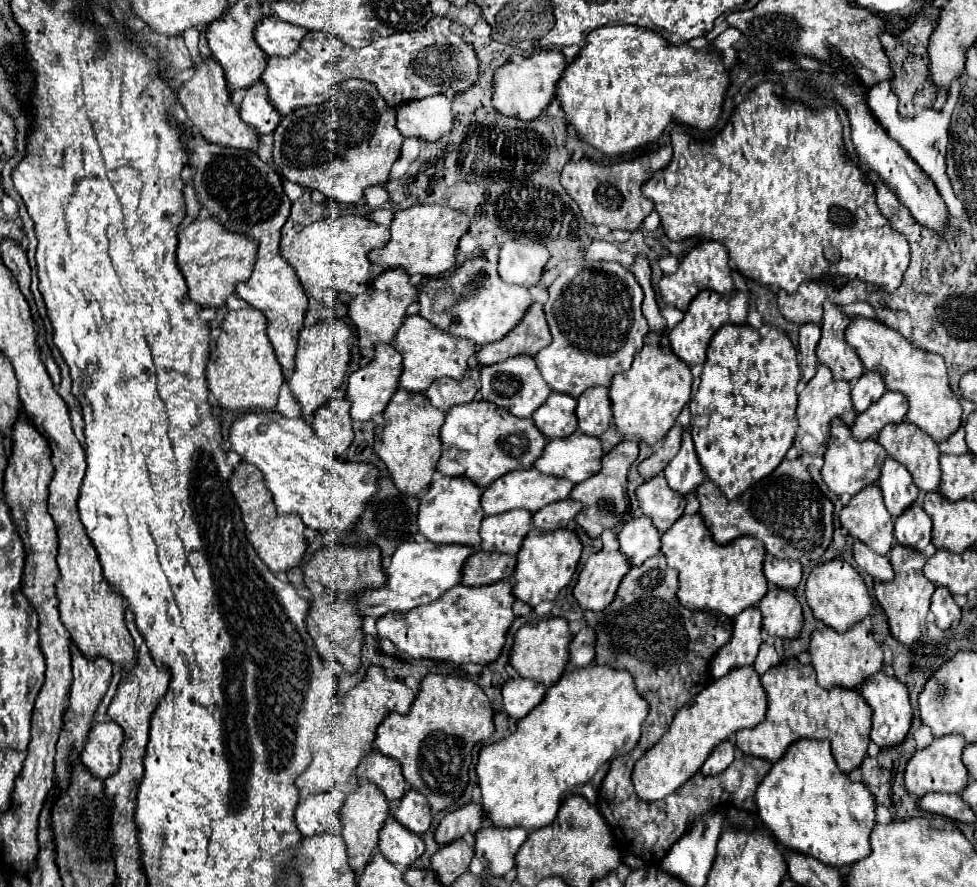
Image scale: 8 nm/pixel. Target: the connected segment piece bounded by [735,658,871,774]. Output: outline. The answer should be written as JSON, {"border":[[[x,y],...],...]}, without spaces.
{"border":[[[787,658],[787,662],[769,668],[761,676],[761,684],[767,692],[769,702],[767,718],[759,726],[739,730],[735,734],[735,744],[743,754],[777,762],[799,738],[827,738],[841,772],[847,774],[853,768],[861,766],[871,742],[871,708],[857,690],[843,690],[843,686],[823,690],[815,680],[813,666],[801,664],[797,658]]]}

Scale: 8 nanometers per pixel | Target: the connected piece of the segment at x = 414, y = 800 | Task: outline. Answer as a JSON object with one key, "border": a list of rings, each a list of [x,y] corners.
{"border":[[[411,788],[401,798],[399,808],[395,810],[395,818],[415,834],[427,832],[431,826],[431,808],[427,806],[427,798]]]}

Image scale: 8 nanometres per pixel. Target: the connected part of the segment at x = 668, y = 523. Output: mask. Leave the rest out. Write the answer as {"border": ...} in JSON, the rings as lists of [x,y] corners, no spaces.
{"border":[[[661,474],[657,478],[643,482],[635,490],[635,496],[639,508],[647,518],[653,520],[653,526],[659,532],[667,532],[675,524],[675,520],[683,514],[685,508],[683,494],[671,490],[667,480]]]}

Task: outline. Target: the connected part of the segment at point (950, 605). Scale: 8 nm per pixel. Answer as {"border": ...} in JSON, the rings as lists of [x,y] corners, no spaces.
{"border":[[[937,588],[931,600],[931,614],[935,618],[935,624],[943,630],[955,626],[961,620],[961,608],[953,600],[953,594],[947,588]]]}

